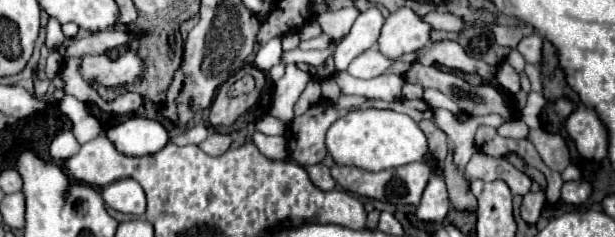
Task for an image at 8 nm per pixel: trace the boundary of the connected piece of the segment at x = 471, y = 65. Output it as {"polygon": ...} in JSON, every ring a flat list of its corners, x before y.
{"polygon":[[443,40,443,42,431,42,429,46,425,46,423,50,419,50,417,60,423,66,433,66,433,64,441,64,445,68,451,70,461,70,461,72,477,72,483,80,491,80,495,76,495,68,487,66,485,62,477,62,475,58,467,56,465,50,451,40]]}

